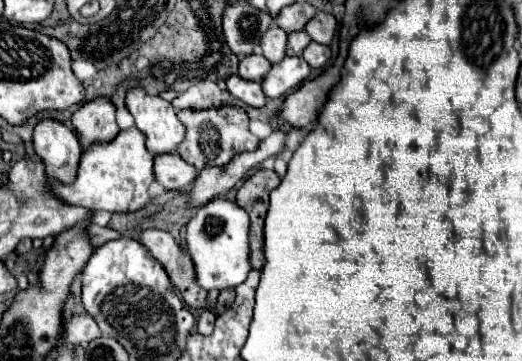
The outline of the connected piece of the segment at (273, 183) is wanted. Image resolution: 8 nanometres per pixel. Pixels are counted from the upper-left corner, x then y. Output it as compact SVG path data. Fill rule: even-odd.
M260 168L256 174L252 174L248 180L244 180L242 188L238 188L236 204L242 206L250 216L250 262L254 270L260 270L264 266L262 256L262 228L264 218L268 210L268 196L270 192L280 184L280 178L270 168Z

